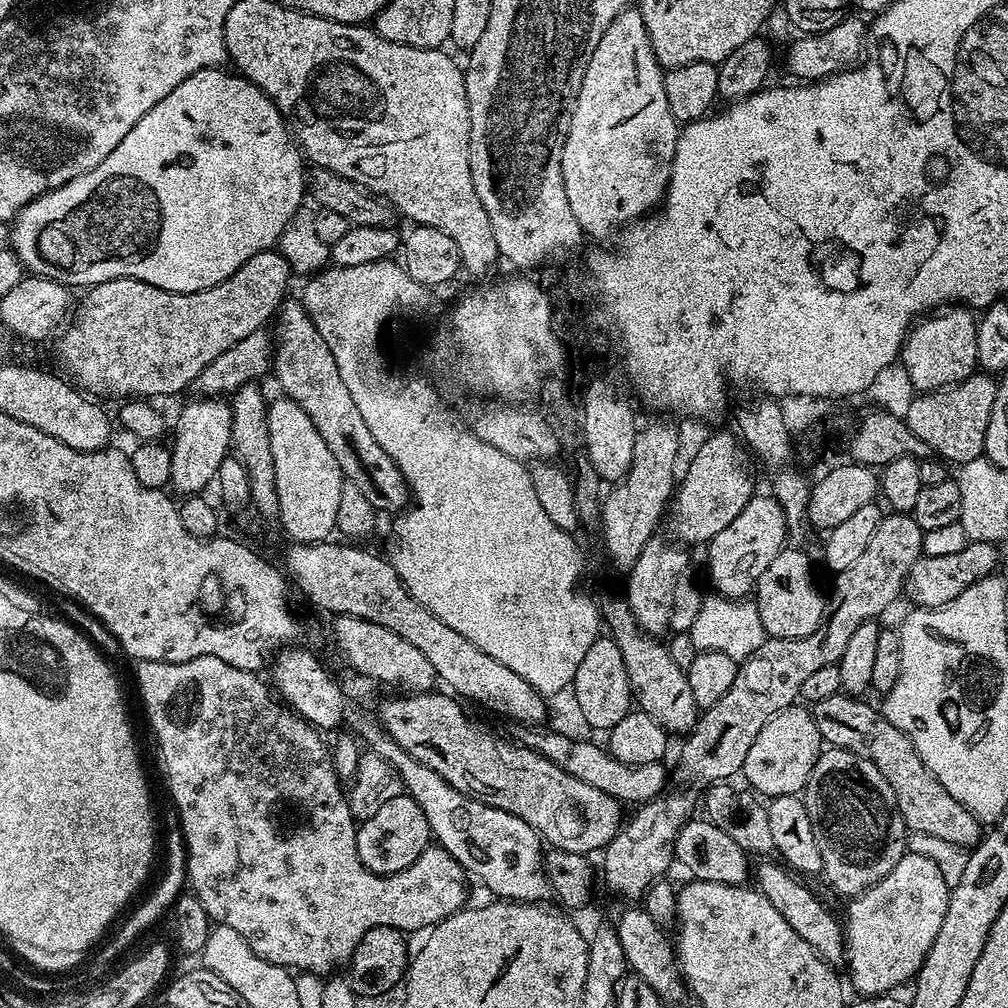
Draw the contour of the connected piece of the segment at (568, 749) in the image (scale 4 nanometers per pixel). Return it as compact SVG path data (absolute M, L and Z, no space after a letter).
M556 732L553 736L540 736L534 743L535 751L547 756L566 774L574 774L586 786L594 786L602 794L610 794L615 800L625 805L639 806L648 800L655 800L665 791L664 783L670 780L670 772L663 768L663 763L646 762L644 765L623 764L605 747L599 748L588 740L575 740L572 736L563 736Z

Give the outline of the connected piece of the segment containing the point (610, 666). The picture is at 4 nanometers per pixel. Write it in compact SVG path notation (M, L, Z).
M601 638L586 650L586 658L578 665L570 685L570 692L576 695L576 708L580 716L592 728L612 729L627 716L634 704L632 688L628 685L626 662L622 662L622 650L618 650L615 640Z

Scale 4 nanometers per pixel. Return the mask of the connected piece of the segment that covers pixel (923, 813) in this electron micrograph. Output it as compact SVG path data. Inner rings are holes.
M837 694L815 701L811 705L810 711L818 726L820 739L825 745L833 748L845 748L854 754L864 756L870 762L874 762L874 766L878 766L878 770L882 770L882 778L886 778L890 782L890 790L894 790L898 810L902 814L905 829L909 833L916 832L942 838L943 841L953 843L954 846L965 850L971 850L980 843L982 822L974 813L966 810L966 806L958 803L950 794L950 790L946 790L946 786L942 786L942 782L938 782L938 778L934 778L934 774L922 762L918 750L914 750L914 742L910 742L910 738L906 734L902 734L902 730L898 730L898 726L891 724L879 707L871 708L864 698L857 698L852 694Z

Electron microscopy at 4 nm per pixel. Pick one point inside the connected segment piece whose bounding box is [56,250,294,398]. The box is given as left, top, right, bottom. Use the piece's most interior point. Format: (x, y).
(130, 339)

